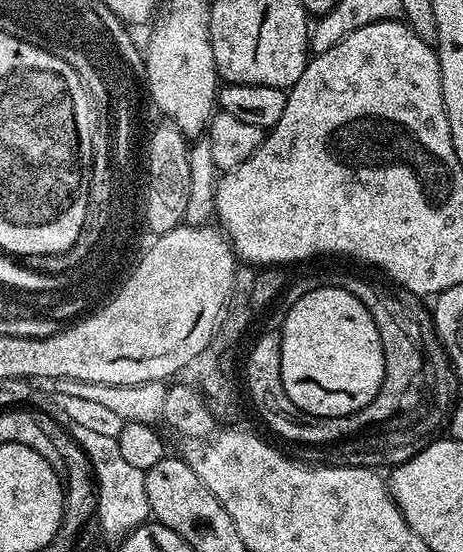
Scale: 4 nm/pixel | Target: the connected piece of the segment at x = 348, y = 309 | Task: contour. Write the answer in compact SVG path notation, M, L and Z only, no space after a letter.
M319 286L287 308L286 321L280 325L280 374L288 398L292 398L292 402L300 406L300 410L313 416L347 416L368 406L376 398L385 376L384 351L381 349L376 322L372 320L372 314L360 298L353 297L342 286Z

